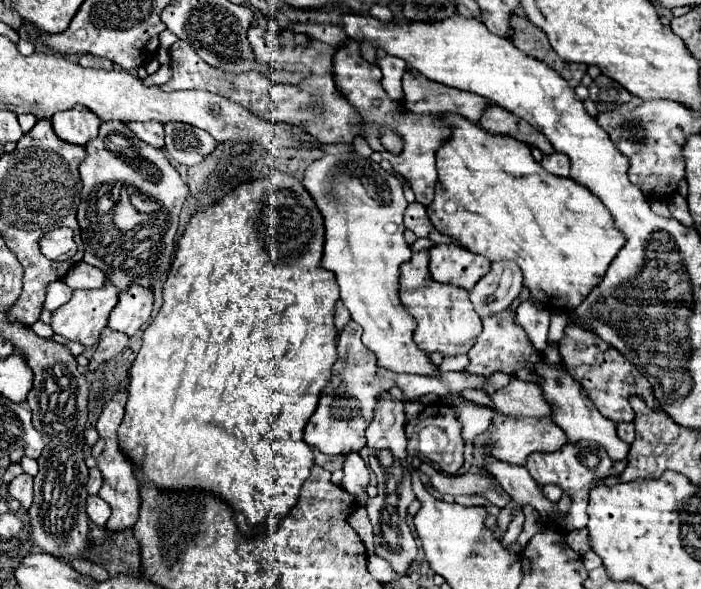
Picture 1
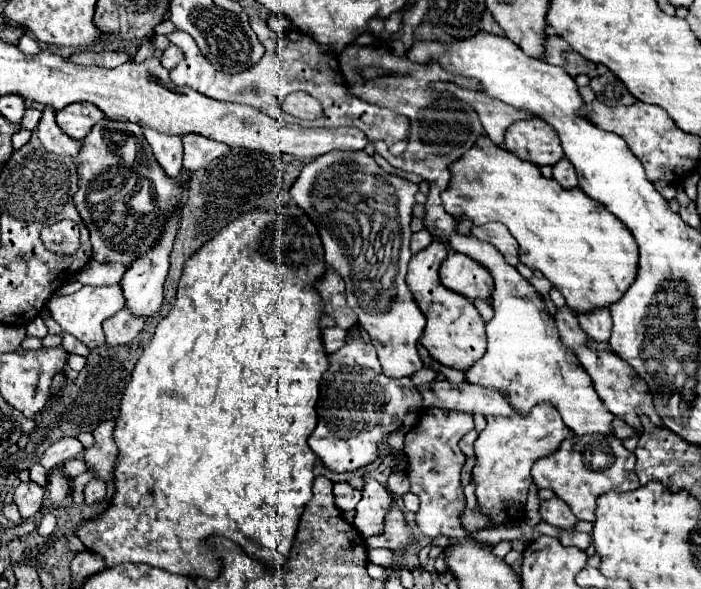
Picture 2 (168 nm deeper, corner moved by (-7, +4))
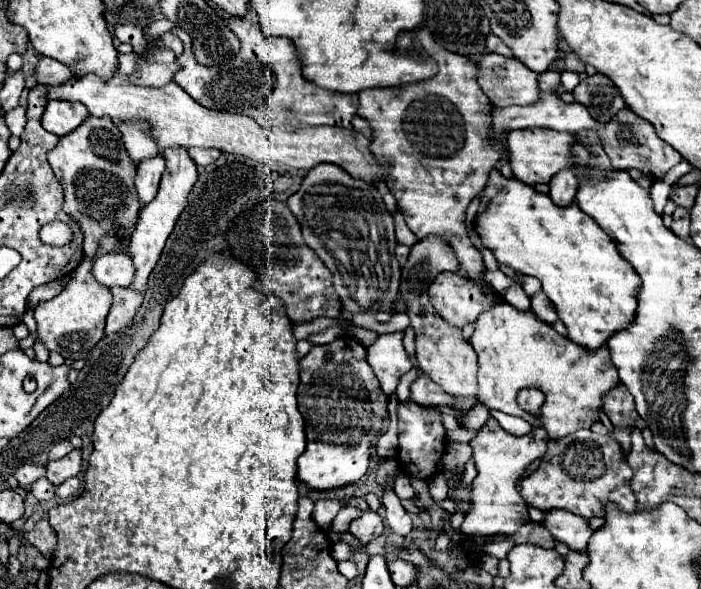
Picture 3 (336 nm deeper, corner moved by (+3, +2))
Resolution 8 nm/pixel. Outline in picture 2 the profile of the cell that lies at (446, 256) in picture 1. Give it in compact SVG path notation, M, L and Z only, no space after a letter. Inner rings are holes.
M450 250L440 266L440 280L452 292L458 292L470 300L490 298L494 290L494 280L486 266L480 266L474 258Z

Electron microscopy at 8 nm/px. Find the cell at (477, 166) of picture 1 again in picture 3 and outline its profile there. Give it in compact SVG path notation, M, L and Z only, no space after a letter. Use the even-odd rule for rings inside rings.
M492 170L490 180L488 180L488 186L486 186L484 192L482 192L480 206L482 206L482 210L480 210L480 214L476 216L474 230L478 232L482 244L484 244L488 250L492 250L494 258L496 258L500 264L506 264L506 266L514 268L516 272L522 272L522 274L528 274L528 276L534 276L534 278L540 280L542 290L544 290L544 294L552 300L552 304L554 304L554 308L556 308L556 312L558 312L558 318L564 322L564 326L566 326L566 330L568 330L568 338L570 338L570 340L574 340L576 344L584 346L584 348L590 350L590 352L596 352L598 348L606 346L606 340L608 340L614 332L620 332L622 328L628 328L628 324L630 324L630 320L634 320L634 312L636 312L636 296L638 296L638 284L640 284L638 274L636 274L634 268L620 256L620 252L616 250L614 240L610 240L610 236L608 236L590 216L586 216L576 204L566 206L566 208L560 208L560 206L556 206L556 204L550 200L548 194L538 194L532 186L522 184L522 182L516 180L516 178L508 180L508 178L504 178L498 170Z

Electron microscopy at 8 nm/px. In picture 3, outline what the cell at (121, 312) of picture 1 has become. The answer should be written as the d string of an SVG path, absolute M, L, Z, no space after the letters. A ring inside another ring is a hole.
M164 148L162 156L166 160L166 170L162 174L158 196L140 210L136 228L130 234L130 244L128 244L128 254L130 254L130 258L134 262L134 268L136 268L136 276L134 276L132 288L140 290L140 292L146 290L148 276L150 276L152 268L156 266L156 262L160 258L160 252L162 252L170 232L174 230L174 224L176 224L178 216L182 214L182 210L188 204L188 194L190 194L192 186L198 180L198 168L196 168L194 160L190 160L190 154L188 154L186 148Z

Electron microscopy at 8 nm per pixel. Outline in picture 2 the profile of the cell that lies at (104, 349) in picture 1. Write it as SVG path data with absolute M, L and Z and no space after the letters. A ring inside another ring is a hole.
M122 308L118 314L104 322L106 344L108 346L128 344L142 332L142 326L144 326L142 318L134 318L126 308Z

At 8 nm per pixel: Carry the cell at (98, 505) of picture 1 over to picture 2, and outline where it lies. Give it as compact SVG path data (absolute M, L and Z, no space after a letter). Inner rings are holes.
M94 478L86 484L84 488L84 500L88 506L96 506L102 504L106 500L106 482L100 478Z

